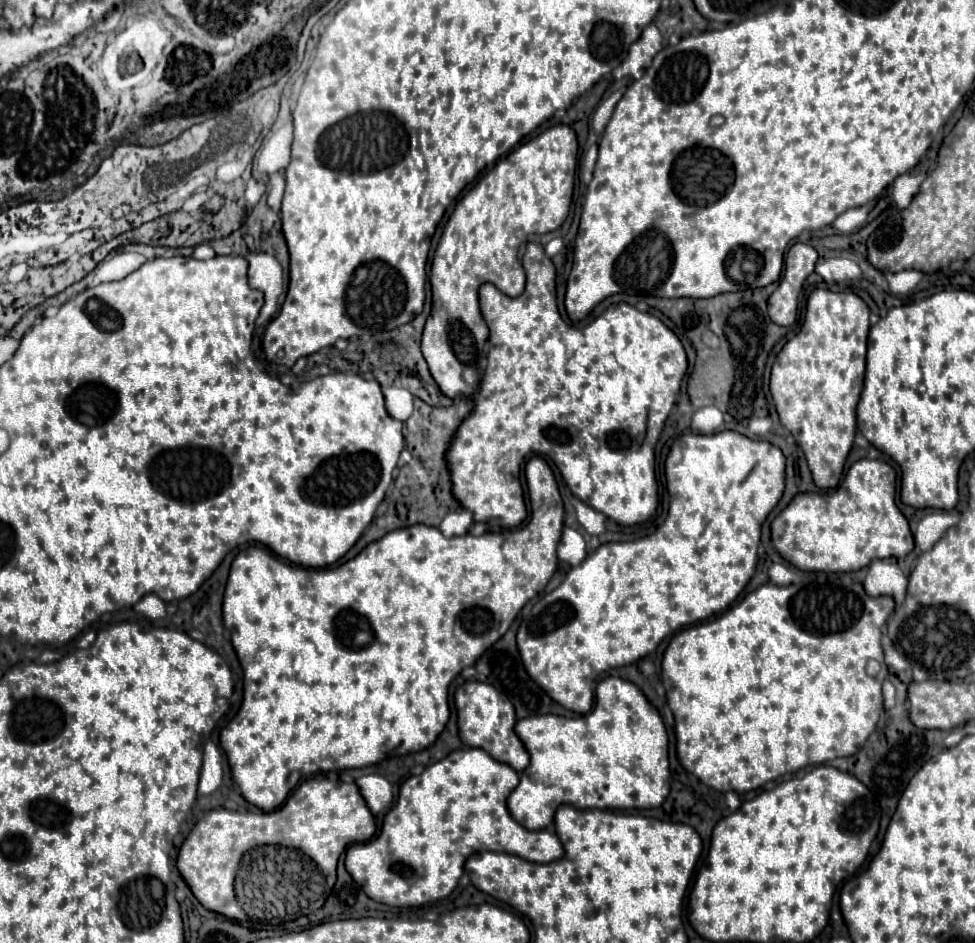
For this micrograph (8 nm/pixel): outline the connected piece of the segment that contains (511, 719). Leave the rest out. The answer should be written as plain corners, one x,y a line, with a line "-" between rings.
466,681
456,689
454,703
458,711
460,739
464,745
480,747
488,751
488,755
492,755
494,759
500,759
502,763
508,763
516,771
524,771
524,767
528,767
528,753
520,743
518,735
514,733
514,725
516,725
514,707
504,693
496,691
496,687
488,683

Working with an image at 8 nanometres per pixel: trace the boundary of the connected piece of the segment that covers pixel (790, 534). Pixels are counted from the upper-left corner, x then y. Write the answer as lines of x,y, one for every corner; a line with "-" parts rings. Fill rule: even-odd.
860,459
850,465
844,481
832,493
798,493
772,521
772,543
778,553
802,571
846,573
866,567
874,559
906,557
914,539
906,517
896,507
896,471
882,459

